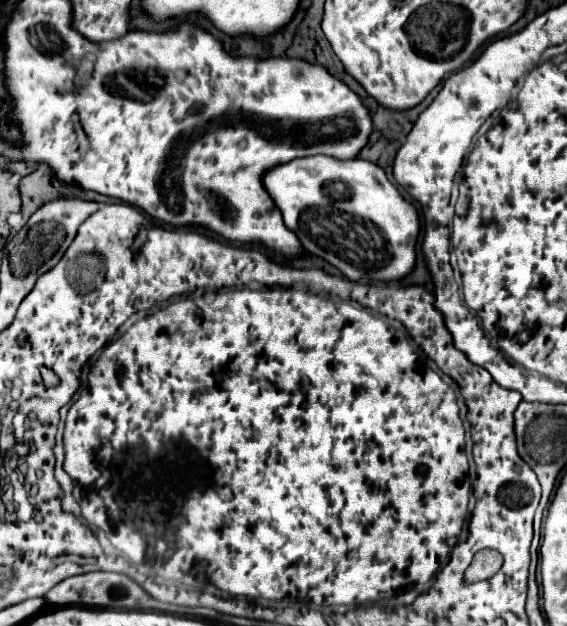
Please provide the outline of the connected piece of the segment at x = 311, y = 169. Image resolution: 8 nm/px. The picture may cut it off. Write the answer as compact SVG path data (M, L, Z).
M312 156L276 166L262 182L304 250L336 266L348 280L394 282L414 270L418 210L400 196L378 164L362 158L340 162Z

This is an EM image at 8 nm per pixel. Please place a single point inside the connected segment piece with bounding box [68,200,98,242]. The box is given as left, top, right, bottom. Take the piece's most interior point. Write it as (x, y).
(78, 210)

